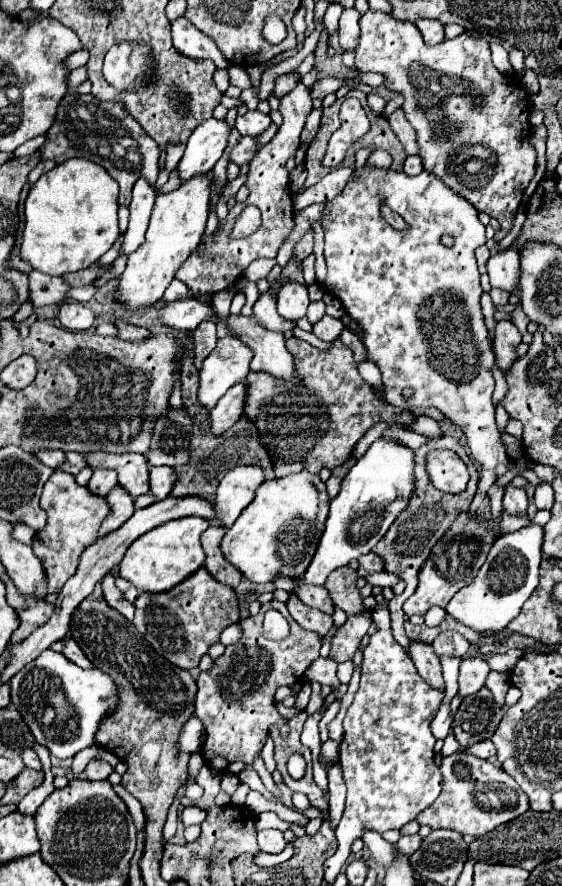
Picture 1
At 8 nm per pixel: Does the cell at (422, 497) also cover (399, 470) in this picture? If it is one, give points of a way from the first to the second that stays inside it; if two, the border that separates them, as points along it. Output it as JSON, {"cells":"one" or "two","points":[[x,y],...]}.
{"cells":"two","points":[[384,536],[394,524],[396,517],[399,517],[400,513],[406,508],[412,496],[413,488],[415,488],[413,484],[415,452]]}

